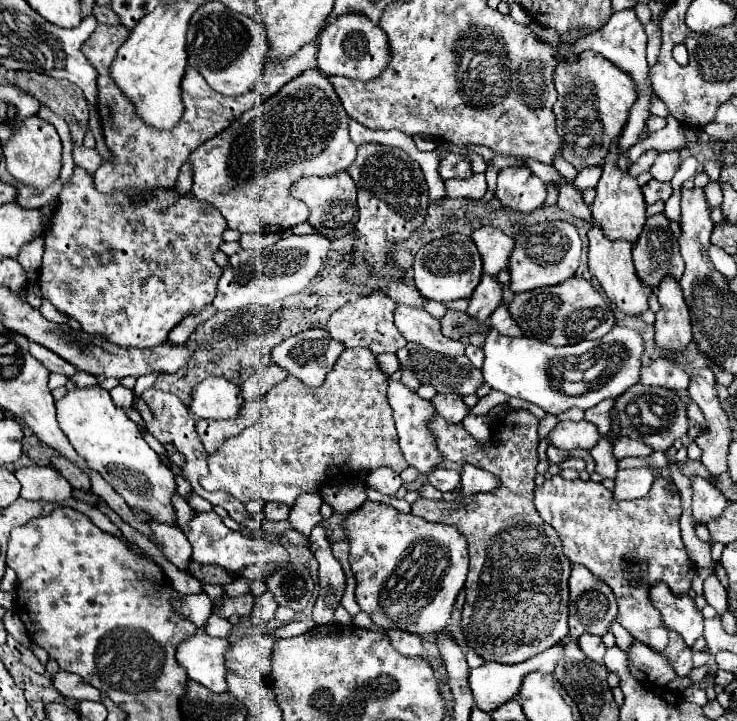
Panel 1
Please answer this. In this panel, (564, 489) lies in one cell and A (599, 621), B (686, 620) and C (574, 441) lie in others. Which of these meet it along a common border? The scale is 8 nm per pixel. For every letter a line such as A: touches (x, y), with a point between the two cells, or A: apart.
A: touches (603, 582)
B: touches (660, 612)
C: apart

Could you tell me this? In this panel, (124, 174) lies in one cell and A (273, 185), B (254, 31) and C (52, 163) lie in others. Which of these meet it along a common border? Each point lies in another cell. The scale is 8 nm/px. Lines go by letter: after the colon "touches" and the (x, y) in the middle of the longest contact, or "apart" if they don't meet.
A: touches (250, 108)
B: touches (222, 92)
C: apart

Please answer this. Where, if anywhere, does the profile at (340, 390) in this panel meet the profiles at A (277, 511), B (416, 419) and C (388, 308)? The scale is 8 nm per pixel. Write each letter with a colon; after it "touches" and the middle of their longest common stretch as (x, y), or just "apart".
A: touches (279, 502)
B: touches (395, 425)
C: touches (362, 346)

